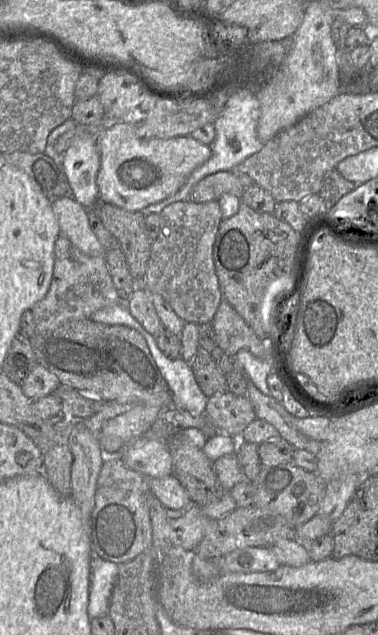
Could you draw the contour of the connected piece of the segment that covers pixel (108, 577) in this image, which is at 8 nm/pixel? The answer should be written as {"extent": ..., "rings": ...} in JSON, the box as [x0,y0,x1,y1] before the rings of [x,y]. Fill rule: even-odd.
{"extent":[88,557,119,618],"rings":[[[100,557],[91,558],[89,581],[88,615],[92,618],[108,613],[114,584],[119,573],[119,565]]]}

